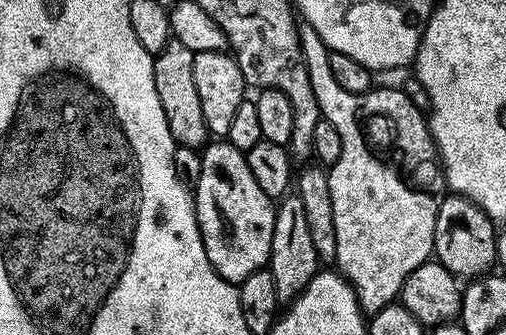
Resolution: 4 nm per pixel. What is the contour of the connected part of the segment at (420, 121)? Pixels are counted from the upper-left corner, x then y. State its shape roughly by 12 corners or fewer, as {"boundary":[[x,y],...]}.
{"boundary":[[299,42],[341,155],[329,195],[395,201],[395,225],[336,224],[338,272],[384,309],[432,260],[445,178],[402,88],[345,91]]}

